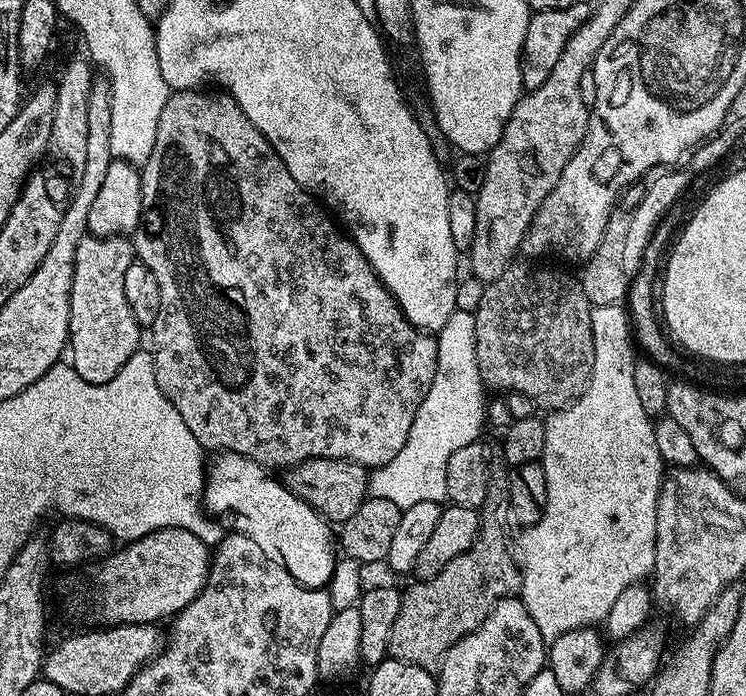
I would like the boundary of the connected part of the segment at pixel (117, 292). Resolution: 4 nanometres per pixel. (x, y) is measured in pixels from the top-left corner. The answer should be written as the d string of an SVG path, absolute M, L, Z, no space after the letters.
M91 234L84 236L82 242L78 242L78 254L74 254L74 282L70 290L70 330L68 331L68 348L70 349L70 363L72 369L81 376L86 382L91 384L105 384L110 382L110 378L114 378L114 374L118 374L118 370L122 370L122 366L126 366L128 359L138 351L141 347L140 332L142 326L134 318L134 310L128 301L126 294L126 270L130 270L130 266L134 263L134 249L131 239L128 236L93 236Z

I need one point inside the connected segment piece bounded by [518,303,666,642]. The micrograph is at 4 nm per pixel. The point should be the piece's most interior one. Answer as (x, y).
(597, 536)

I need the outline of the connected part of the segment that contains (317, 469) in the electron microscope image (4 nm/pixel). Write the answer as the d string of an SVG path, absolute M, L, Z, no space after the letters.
M311 456L301 464L295 464L293 468L287 469L283 473L282 483L326 521L340 526L350 518L350 514L354 514L354 510L358 510L358 506L362 506L364 500L368 499L369 475L369 469L362 464L355 464L349 460Z

